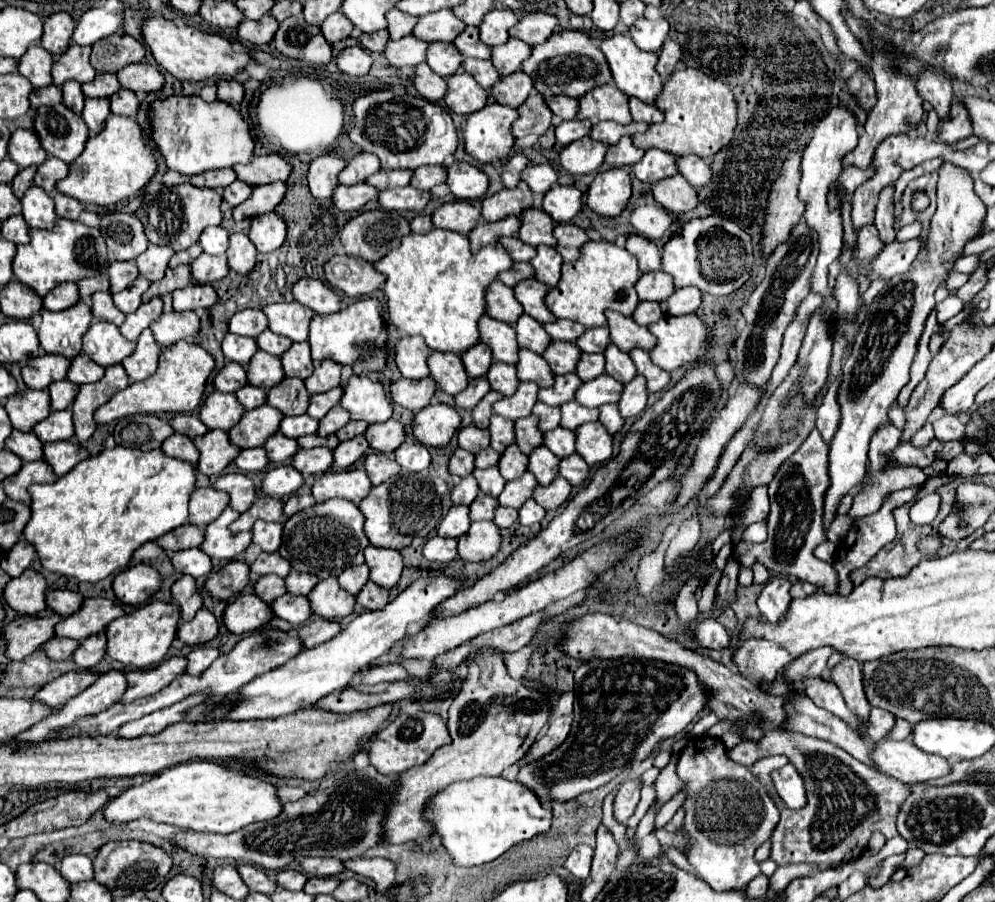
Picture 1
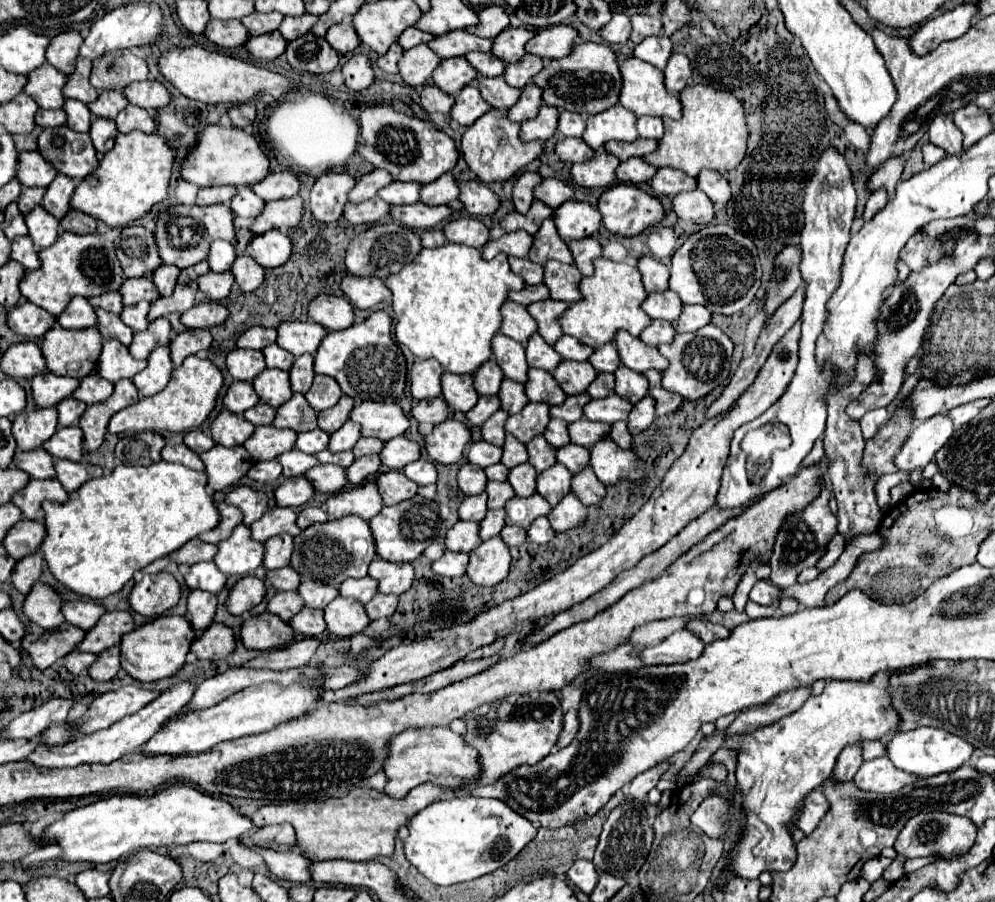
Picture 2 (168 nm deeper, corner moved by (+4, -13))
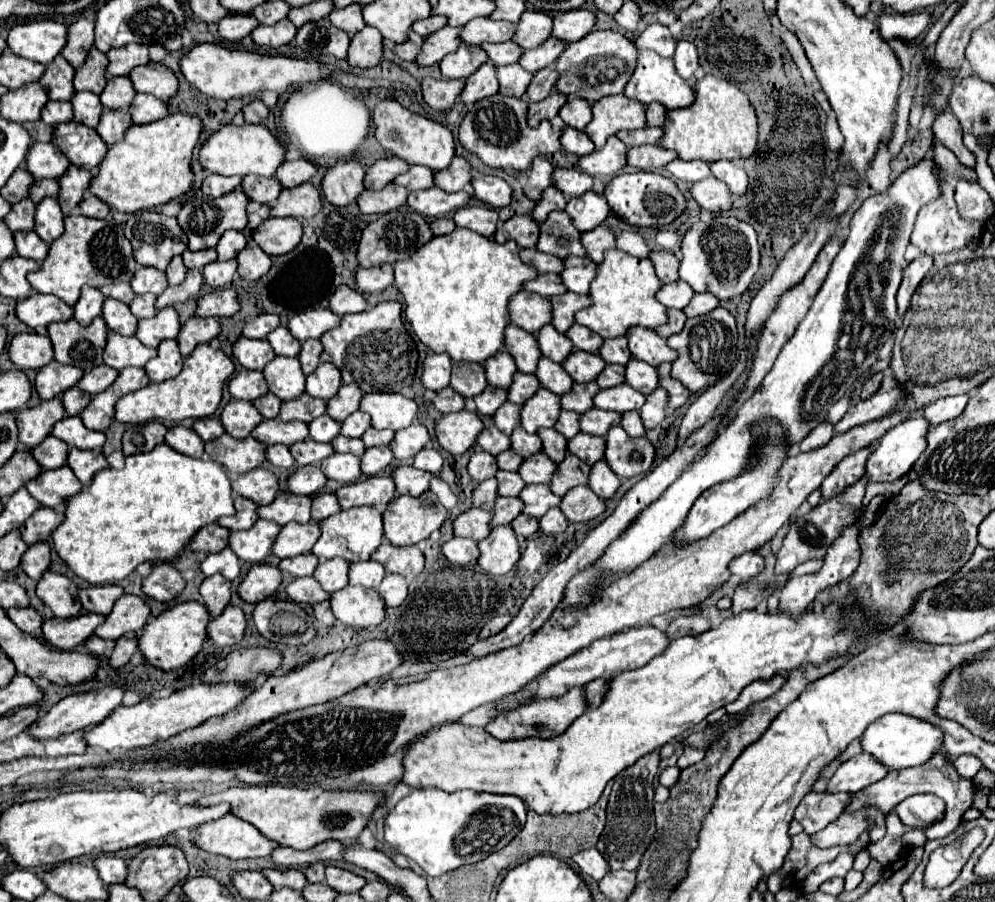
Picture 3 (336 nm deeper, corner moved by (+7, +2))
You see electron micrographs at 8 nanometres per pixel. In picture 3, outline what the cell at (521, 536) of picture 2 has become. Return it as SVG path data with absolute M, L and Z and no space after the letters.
M521 514L521 516L517 516L517 520L513 520L511 528L515 530L515 534L517 534L517 536L525 536L525 538L527 538L527 536L531 536L533 532L537 532L537 530L539 530L539 524L537 524L537 520L535 520L535 518Z

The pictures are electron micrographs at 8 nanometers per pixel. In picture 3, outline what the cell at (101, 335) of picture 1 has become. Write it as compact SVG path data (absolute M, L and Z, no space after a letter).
M109 332L107 346L103 352L103 362L111 368L123 370L127 366L143 366L157 354L155 348L143 346L135 336L121 336L117 332Z

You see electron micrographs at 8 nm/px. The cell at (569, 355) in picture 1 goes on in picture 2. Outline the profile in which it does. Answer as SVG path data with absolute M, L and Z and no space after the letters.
M562 361L560 367L552 373L566 395L578 395L588 389L588 385L596 379L598 371L592 363L576 363L576 361Z

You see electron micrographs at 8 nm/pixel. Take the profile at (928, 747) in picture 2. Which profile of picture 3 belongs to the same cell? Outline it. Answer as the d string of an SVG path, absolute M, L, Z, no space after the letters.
M885 714L877 722L873 722L865 734L861 736L863 750L873 754L881 764L889 768L911 768L925 764L929 756L933 756L937 750L941 750L943 744L943 732L935 724L929 724L927 720L917 720L915 716L905 714Z

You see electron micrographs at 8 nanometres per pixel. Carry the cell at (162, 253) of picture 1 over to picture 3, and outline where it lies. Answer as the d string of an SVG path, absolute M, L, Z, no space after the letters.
M175 256L169 262L169 268L165 270L165 276L167 276L169 284L181 284L183 282L183 278L185 278L185 266L183 266L181 256Z

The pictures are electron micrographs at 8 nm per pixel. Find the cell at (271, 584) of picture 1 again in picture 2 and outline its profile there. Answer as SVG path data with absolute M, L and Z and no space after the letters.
M296 591L276 593L276 595L268 601L268 611L274 613L274 615L278 615L278 617L284 619L284 621L292 619L302 607L304 607L304 601L302 601L302 597L300 597Z

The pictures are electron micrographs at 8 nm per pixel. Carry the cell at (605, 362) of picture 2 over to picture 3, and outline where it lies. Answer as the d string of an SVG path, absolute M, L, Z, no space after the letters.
M625 336L605 340L601 350L599 350L599 354L607 364L623 364L625 366L627 360L631 358L631 352L627 348L627 338Z

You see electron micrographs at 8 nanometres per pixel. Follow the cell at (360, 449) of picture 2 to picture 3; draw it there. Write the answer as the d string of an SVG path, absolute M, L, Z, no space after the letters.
M369 428L369 432L365 432L365 436L361 436L361 440L365 442L365 446L387 446L393 440L395 432L389 430L377 430L377 428Z

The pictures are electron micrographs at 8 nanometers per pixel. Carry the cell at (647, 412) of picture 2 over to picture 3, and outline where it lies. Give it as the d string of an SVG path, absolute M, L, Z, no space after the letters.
M659 386L647 396L643 408L639 410L645 428L655 428L665 418L665 408L667 408L667 392Z

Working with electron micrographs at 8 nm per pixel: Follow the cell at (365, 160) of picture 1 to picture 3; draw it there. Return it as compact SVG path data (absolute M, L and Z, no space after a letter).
M397 158L377 160L365 174L365 188L381 190L387 184L391 184L395 176L403 174L407 168L409 168L409 164L405 160L397 160Z

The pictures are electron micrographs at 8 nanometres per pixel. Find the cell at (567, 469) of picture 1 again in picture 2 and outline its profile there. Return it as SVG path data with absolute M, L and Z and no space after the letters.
M584 469L580 475L574 475L572 479L572 491L574 495L586 505L596 505L606 495L606 485L600 483L592 469Z

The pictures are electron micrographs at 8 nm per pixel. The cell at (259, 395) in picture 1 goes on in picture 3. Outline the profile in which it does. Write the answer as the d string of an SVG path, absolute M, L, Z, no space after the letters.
M267 392L265 396L259 396L257 400L253 400L253 406L263 414L263 418L277 418L281 400L277 396L273 396L271 392Z

